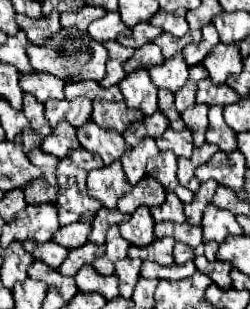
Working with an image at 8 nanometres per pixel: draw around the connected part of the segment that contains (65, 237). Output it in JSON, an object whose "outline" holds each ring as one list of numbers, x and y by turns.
{"outline":[[72,223,72,225,60,227,52,237,52,241,66,249,76,249,88,241,88,233,90,233,90,223]]}

